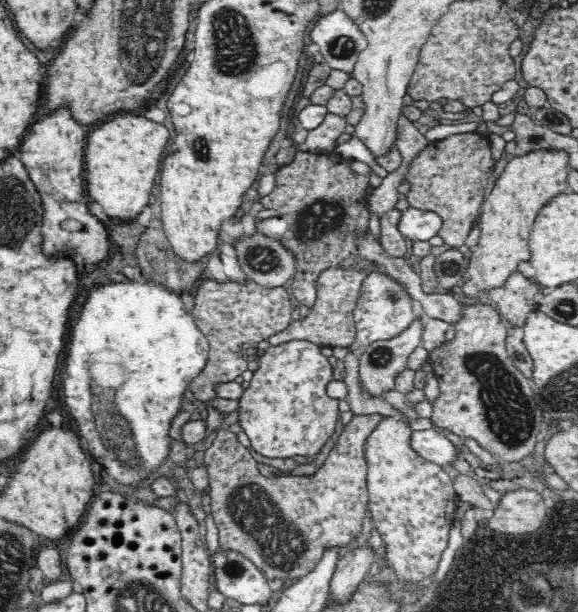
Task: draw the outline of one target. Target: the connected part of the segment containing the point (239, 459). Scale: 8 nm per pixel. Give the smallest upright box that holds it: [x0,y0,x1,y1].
[204,414,384,580]

